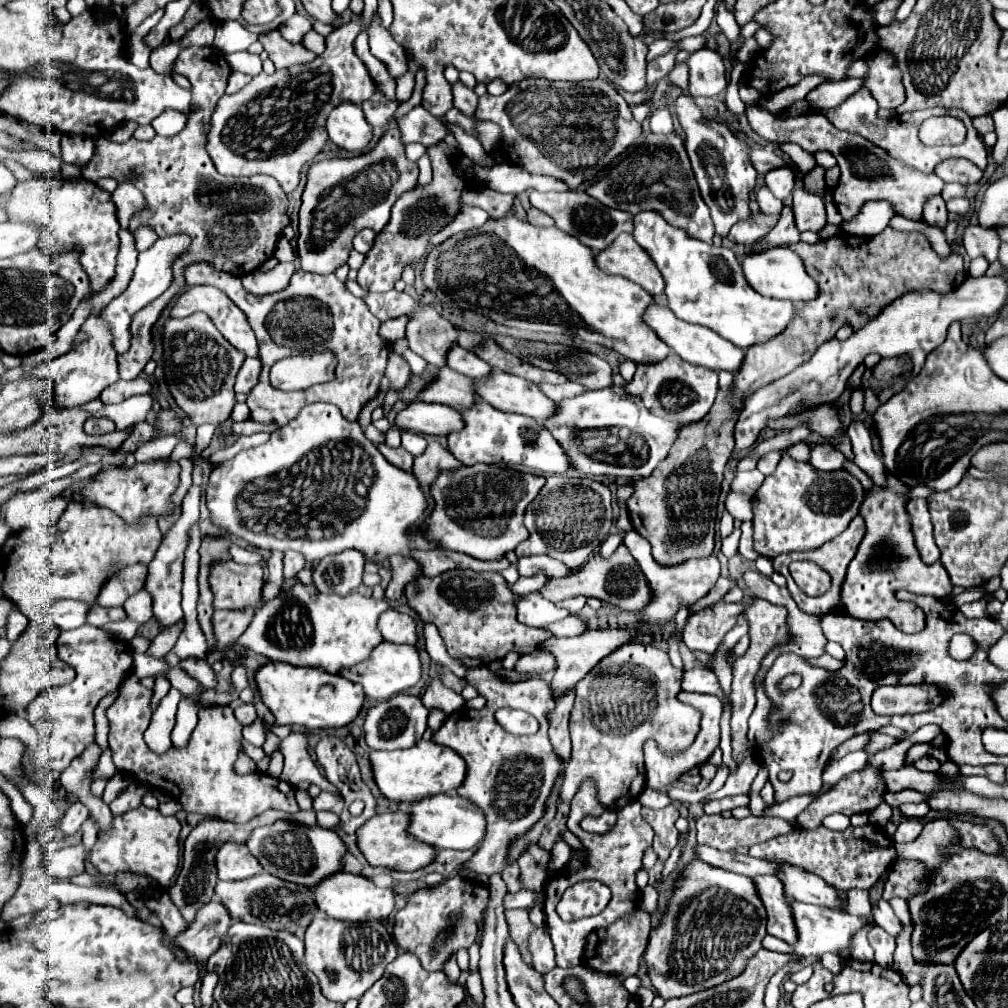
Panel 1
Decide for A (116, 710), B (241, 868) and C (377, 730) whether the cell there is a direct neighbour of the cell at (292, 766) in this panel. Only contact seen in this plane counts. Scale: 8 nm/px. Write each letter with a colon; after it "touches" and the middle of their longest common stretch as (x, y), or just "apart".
A: touches (287, 782)
B: apart
C: apart

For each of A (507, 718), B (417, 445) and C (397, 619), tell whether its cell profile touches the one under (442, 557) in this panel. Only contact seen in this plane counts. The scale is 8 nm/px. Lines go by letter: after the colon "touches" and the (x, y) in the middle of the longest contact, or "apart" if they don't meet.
A: apart
B: apart
C: apart

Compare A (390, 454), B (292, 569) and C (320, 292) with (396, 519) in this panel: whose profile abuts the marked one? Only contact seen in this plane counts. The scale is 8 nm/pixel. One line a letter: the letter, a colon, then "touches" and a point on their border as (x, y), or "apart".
A: touches (389, 461)
B: touches (299, 554)
C: touches (325, 403)

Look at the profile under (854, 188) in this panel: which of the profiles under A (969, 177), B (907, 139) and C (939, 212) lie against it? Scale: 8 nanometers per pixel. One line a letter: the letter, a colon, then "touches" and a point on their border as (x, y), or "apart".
A: touches (939, 177)
B: touches (874, 144)
C: touches (925, 203)

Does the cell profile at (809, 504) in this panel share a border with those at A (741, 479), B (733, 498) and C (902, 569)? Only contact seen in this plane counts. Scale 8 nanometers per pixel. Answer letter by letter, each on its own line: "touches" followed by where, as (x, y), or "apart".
A: touches (759, 486)
B: touches (751, 508)
C: touches (861, 502)

